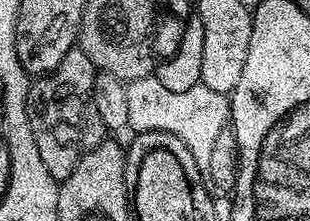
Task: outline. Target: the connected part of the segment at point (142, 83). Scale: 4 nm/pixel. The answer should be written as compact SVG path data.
M155 74L132 80L126 84L128 127L143 133L160 132L176 135L178 139L192 153L200 164L203 164L213 150L213 143L217 140L228 123L230 116L229 96L225 93L213 91L210 87L198 82L188 91L169 91L168 87L160 83Z

